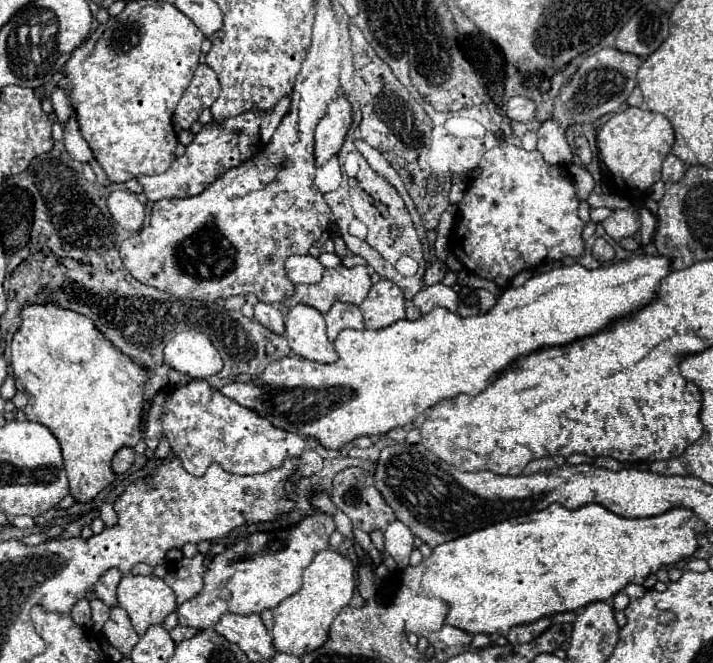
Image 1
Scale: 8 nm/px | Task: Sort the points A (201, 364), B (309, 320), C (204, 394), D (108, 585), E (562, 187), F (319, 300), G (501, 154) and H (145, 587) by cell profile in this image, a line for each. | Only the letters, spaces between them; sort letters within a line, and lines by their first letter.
A
B
C
D
E G
F
H

